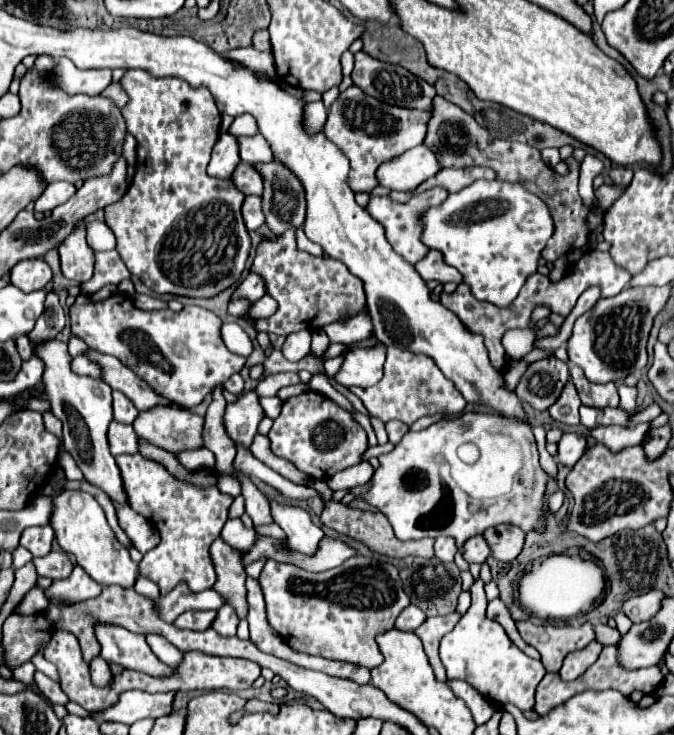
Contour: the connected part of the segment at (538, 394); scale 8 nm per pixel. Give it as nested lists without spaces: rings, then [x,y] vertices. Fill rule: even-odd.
[[[550,355],[528,365],[516,385],[516,395],[524,403],[530,403],[534,409],[544,411],[558,399],[558,393],[562,391],[562,385],[566,385],[568,379],[570,375],[566,363]]]

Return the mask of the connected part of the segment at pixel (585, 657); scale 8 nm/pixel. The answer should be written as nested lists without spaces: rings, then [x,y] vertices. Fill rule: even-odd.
[[[594,639],[584,649],[574,651],[574,653],[568,653],[564,657],[564,663],[562,663],[562,669],[560,669],[560,677],[566,679],[566,681],[576,679],[582,671],[586,671],[588,663],[594,663],[598,659],[598,655],[600,655],[602,649],[604,649],[604,645]]]

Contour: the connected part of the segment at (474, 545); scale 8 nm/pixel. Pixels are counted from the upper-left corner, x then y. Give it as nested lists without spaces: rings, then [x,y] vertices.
[[[480,535],[470,537],[470,539],[462,545],[462,557],[464,557],[468,563],[484,563],[488,555],[490,555],[490,549],[488,549],[484,537],[480,537]]]

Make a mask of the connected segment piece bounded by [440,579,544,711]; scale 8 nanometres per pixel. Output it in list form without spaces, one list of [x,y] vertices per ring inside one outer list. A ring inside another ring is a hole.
[[[476,579],[472,589],[472,605],[470,609],[466,611],[466,615],[460,617],[460,621],[456,623],[456,627],[446,633],[440,641],[440,659],[446,667],[446,673],[448,673],[448,679],[464,679],[468,681],[478,693],[482,693],[488,701],[492,703],[502,703],[502,705],[518,705],[518,709],[526,711],[526,709],[534,709],[534,691],[538,687],[538,683],[542,681],[544,677],[544,667],[540,661],[536,659],[530,659],[528,655],[524,655],[508,637],[506,637],[506,631],[502,629],[502,625],[498,625],[496,621],[488,619],[484,615],[486,611],[486,595],[484,595],[484,583],[482,579]]]

